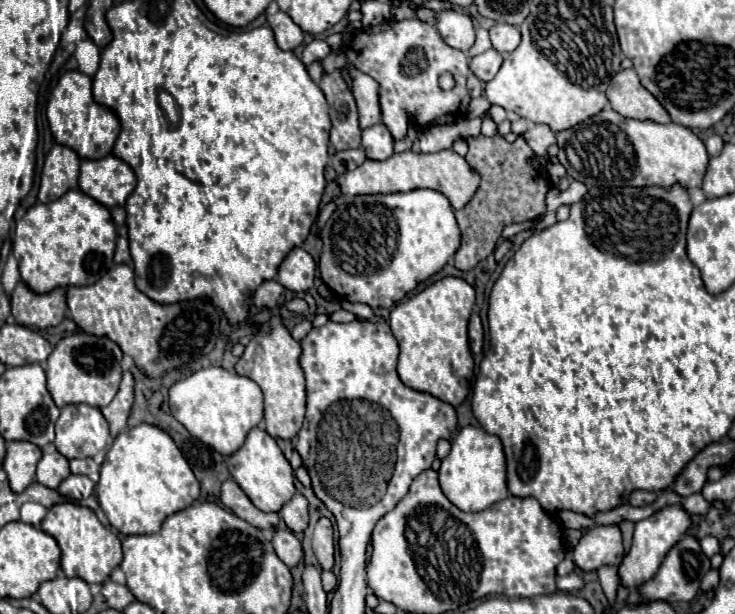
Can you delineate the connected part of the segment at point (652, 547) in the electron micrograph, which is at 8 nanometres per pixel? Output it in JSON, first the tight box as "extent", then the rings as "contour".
{"extent":[620,503,692,587],"contour":[[[682,503],[678,505],[666,505],[660,511],[656,511],[652,517],[638,521],[636,529],[634,529],[634,539],[632,539],[632,549],[630,553],[624,557],[622,565],[620,565],[620,579],[626,587],[638,587],[640,583],[652,579],[652,575],[656,575],[662,559],[666,557],[666,553],[686,535],[686,531],[692,527],[692,517],[690,513],[682,507]]]}

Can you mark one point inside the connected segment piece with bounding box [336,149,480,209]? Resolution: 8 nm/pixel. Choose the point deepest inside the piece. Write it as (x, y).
(447, 172)

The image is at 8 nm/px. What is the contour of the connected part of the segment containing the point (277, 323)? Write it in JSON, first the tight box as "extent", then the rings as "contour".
{"extent":[236,315,306,439],"contour":[[[280,315],[270,317],[260,325],[244,355],[236,363],[236,373],[250,377],[262,387],[264,393],[264,429],[272,437],[294,439],[304,421],[306,409],[306,387],[304,373],[300,371],[300,343],[292,339],[290,331],[284,327]]]}

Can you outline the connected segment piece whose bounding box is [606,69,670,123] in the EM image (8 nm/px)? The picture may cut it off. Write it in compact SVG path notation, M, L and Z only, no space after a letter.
M622 69L612 77L606 91L614 111L634 119L656 119L656 123L670 123L670 115L658 99L642 87L634 69Z

